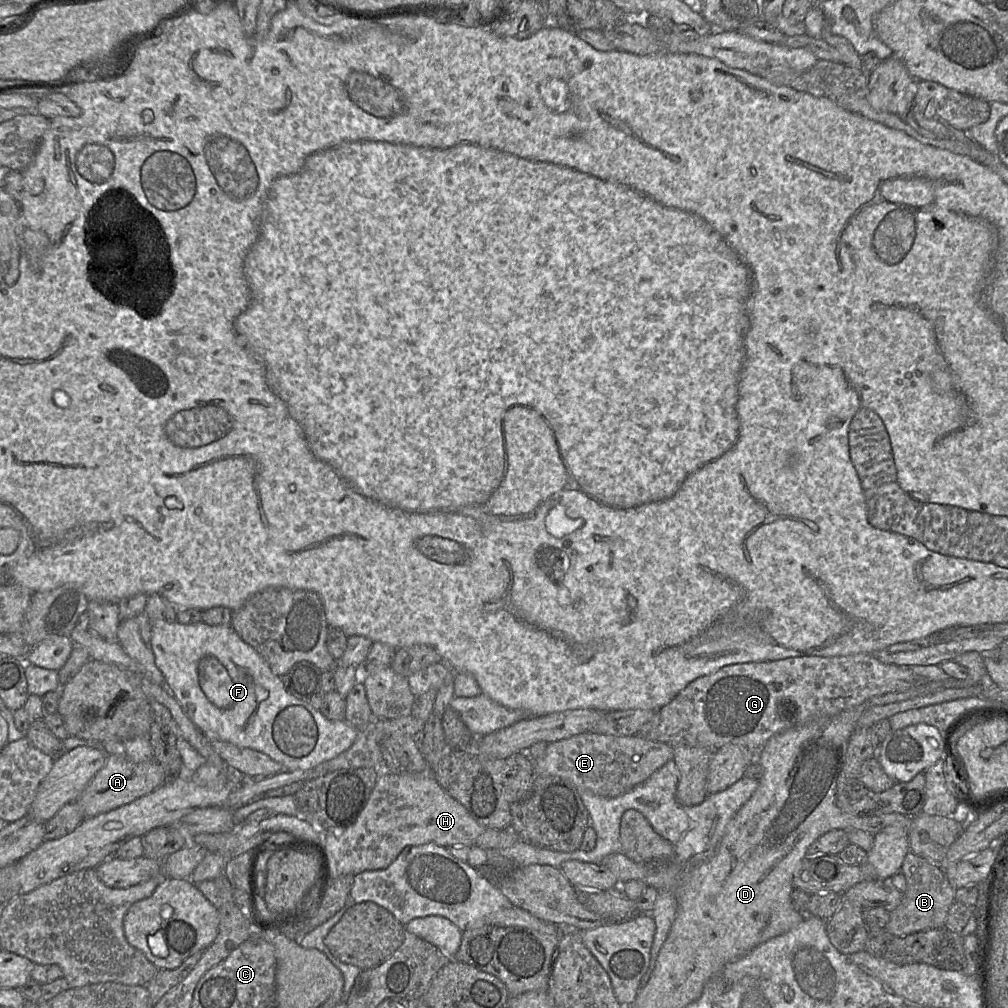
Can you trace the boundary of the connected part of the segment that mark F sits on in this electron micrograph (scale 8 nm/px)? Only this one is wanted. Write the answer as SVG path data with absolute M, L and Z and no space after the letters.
M152 622L151 646L155 664L165 678L165 687L191 721L208 739L219 739L255 749L281 763L286 770L308 770L347 750L358 730L343 720L329 720L318 709L288 693L261 655L242 640L231 625L204 622L181 624Z

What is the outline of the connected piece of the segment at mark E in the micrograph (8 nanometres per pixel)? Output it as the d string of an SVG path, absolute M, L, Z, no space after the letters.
M584 732L547 744L545 755L533 760L536 774L559 776L575 787L584 787L602 797L617 797L647 780L672 760L674 746L641 735L616 736Z

